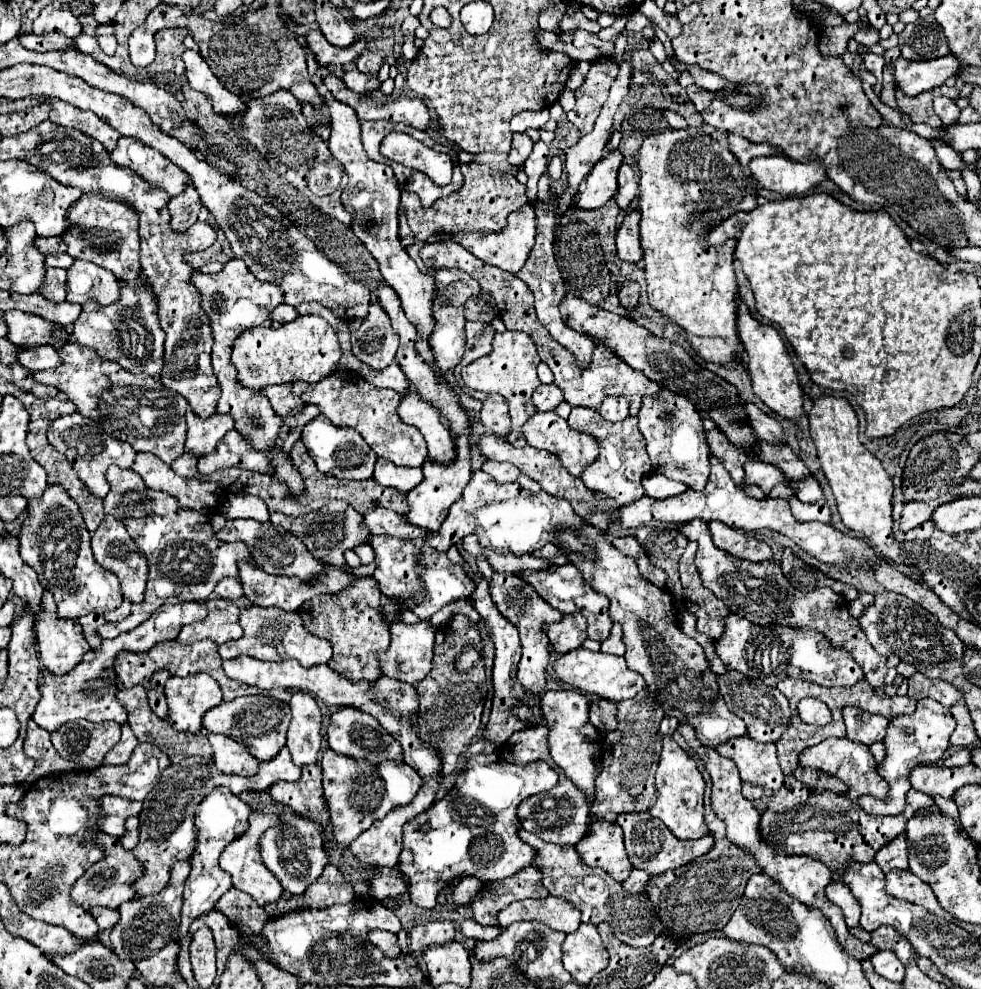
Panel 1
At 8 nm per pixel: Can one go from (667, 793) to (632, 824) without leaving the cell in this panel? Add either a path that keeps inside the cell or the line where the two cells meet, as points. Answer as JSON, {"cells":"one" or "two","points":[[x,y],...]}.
{"cells":"two","points":[[649,812],[652,817],[660,819],[675,838],[681,839],[683,842],[694,842],[696,839],[706,838],[706,835],[710,834]]}

